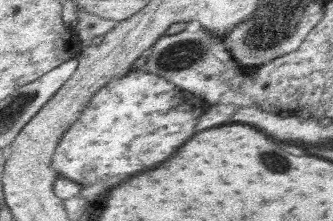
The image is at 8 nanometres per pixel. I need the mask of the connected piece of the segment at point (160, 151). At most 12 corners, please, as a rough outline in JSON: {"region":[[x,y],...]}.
{"region":[[133,70],[94,95],[60,177],[128,181],[170,159],[206,103]]}

